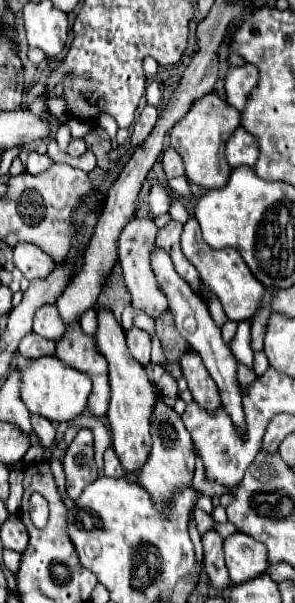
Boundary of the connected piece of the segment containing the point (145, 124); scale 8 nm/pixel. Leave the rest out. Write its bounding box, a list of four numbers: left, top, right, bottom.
[131,105,157,145]

